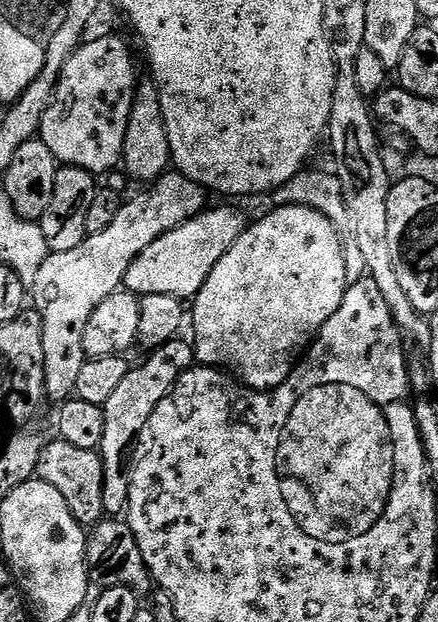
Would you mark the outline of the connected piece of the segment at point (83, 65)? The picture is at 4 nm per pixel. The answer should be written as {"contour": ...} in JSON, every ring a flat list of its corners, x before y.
{"contour":[[117,36,86,39,67,58,55,94,41,119,39,139,55,154,58,165,108,174,122,163,125,135,139,77,133,52]]}

